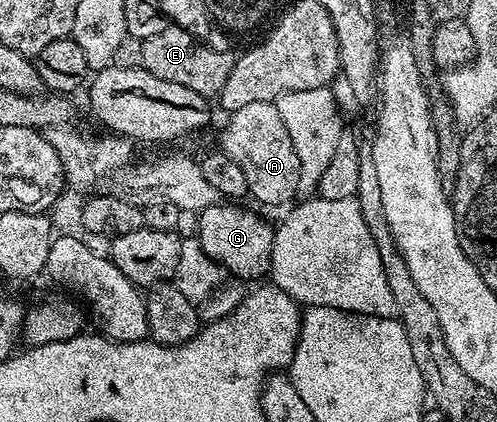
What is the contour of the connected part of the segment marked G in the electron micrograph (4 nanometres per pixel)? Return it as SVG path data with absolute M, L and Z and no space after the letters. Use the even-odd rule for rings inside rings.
M221 201L209 208L209 231L213 239L201 239L201 245L226 270L238 280L257 279L270 270L272 261L272 247L275 240L273 227L265 219L260 219L253 211L244 211L241 205L234 205L229 201Z

